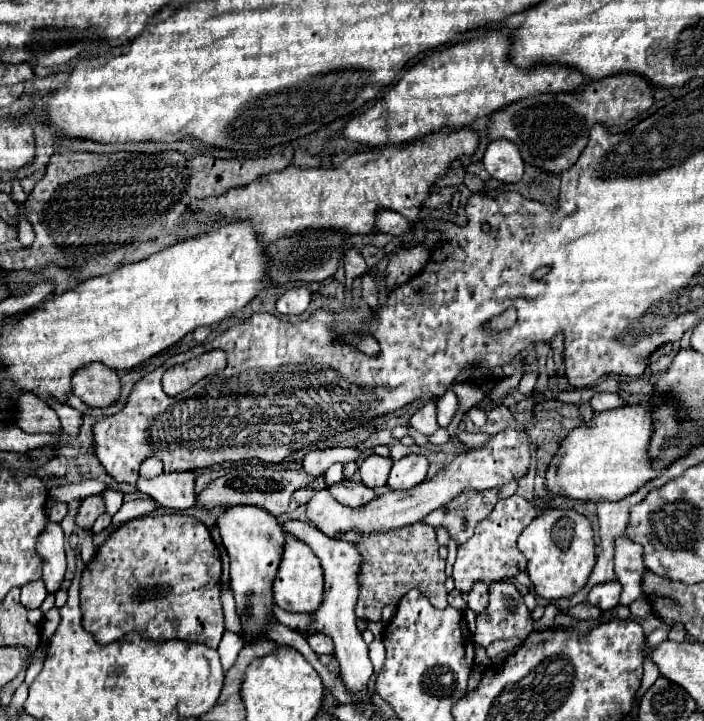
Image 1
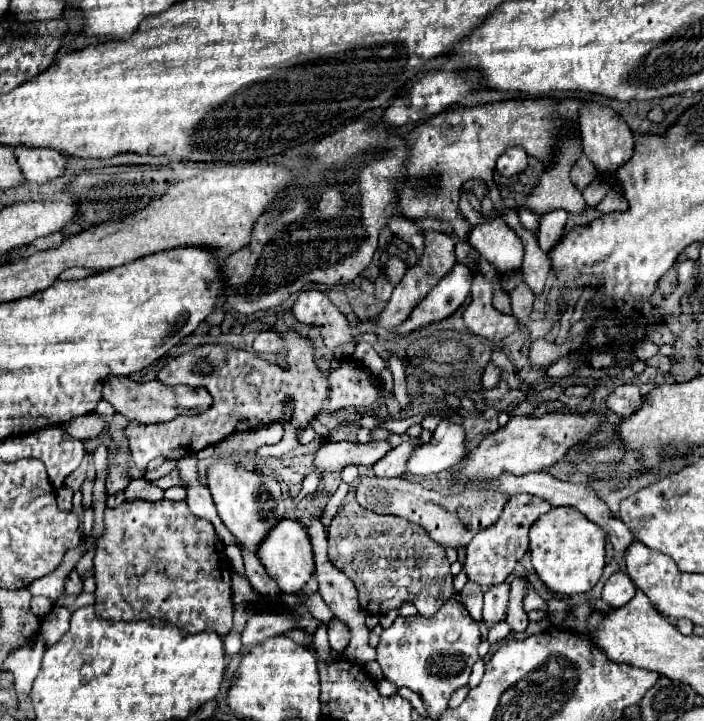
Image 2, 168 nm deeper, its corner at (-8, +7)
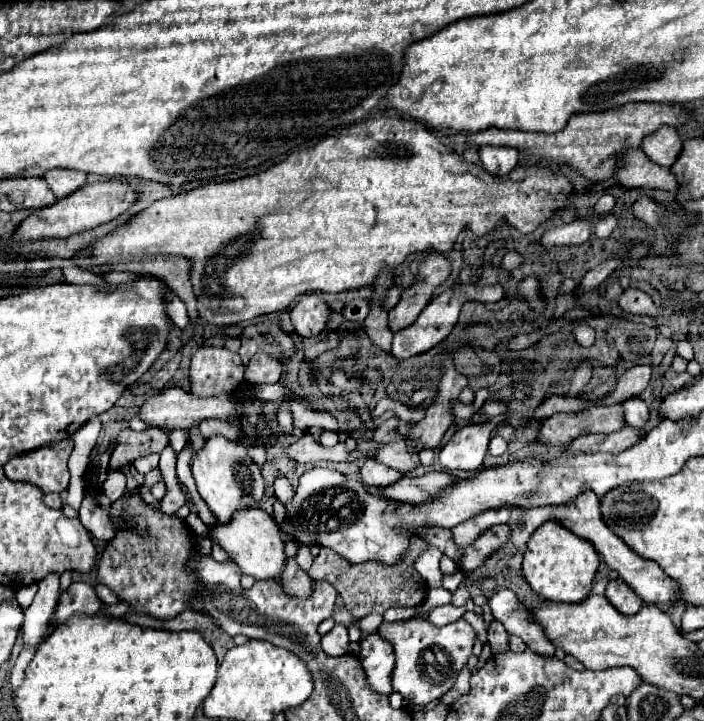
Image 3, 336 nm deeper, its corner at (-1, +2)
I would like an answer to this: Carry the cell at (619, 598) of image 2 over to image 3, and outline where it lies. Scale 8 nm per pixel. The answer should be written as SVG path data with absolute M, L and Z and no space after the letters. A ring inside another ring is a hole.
M611 579L605 591L605 597L609 599L609 603L625 613L625 615L633 615L643 607L643 601L637 593L633 593L633 589L629 589L629 585L625 585L623 579Z

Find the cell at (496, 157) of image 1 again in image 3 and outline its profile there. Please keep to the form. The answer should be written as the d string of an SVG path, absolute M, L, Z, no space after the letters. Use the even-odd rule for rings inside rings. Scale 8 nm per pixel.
M481 145L479 147L481 165L497 175L505 175L515 169L519 161L519 151L515 147L495 147L495 145Z

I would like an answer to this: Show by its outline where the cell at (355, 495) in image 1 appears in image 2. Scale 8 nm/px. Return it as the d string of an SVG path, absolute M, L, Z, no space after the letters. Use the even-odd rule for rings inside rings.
M360 478L360 484L356 486L356 500L362 508L366 510L374 510L378 514L396 514L402 516L406 520L412 520L416 524L420 524L422 528L428 530L428 534L432 536L432 540L436 540L442 546L468 546L468 542L472 540L472 536L480 530L486 528L488 524L494 524L500 516L502 506L508 502L508 496L504 496L502 492L478 492L478 490L462 490L458 494L452 496L442 496L442 492L436 490L428 490L418 482L410 482L406 478Z

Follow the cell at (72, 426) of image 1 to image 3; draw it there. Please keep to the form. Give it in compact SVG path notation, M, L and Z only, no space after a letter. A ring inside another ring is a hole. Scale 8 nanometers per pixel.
M51 573L45 581L39 583L39 591L29 609L25 609L25 623L23 623L23 645L31 647L43 641L43 633L47 631L47 621L57 605L59 593L59 575Z

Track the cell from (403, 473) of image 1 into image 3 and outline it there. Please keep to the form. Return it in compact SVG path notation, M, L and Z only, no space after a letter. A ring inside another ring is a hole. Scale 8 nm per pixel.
M503 416L492 418L489 423L467 425L457 431L449 443L439 451L439 463L447 471L477 471L483 465L491 431L503 421Z

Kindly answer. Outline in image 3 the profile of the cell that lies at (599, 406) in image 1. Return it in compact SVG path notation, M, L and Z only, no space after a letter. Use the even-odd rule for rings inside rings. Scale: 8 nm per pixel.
M631 397L623 403L623 409L625 409L625 421L627 425L631 427L637 427L637 429L643 429L645 423L649 421L649 407L645 401L641 401L639 397Z

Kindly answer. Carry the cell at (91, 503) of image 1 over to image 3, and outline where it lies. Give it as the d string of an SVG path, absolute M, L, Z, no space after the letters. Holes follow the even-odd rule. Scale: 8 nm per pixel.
M123 429L117 435L117 445L111 453L109 467L111 469L121 469L125 463L145 457L149 453L161 453L167 447L167 435L159 429L147 429L147 431L133 431L133 429Z

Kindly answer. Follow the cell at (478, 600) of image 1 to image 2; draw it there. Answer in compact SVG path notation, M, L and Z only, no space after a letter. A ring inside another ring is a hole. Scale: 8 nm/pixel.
M496 584L484 594L484 620L488 628L492 628L496 622L504 620L506 616L506 606L508 606L508 592L510 584Z

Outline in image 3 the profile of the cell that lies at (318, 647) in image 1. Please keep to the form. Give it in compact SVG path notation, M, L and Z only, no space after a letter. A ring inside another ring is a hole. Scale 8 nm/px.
M335 625L327 635L323 635L321 645L325 647L325 653L339 657L349 651L349 637L347 637L347 627L345 625Z

